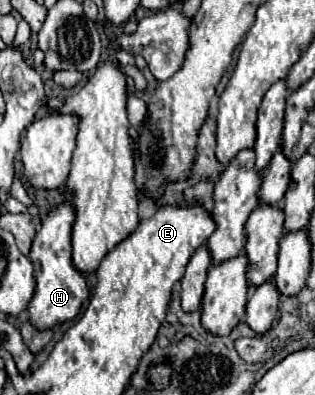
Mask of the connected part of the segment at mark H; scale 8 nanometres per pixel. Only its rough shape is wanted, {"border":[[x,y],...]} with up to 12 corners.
{"border":[[74,205],[50,209],[34,237],[30,323],[78,315],[90,295],[72,265]]}

